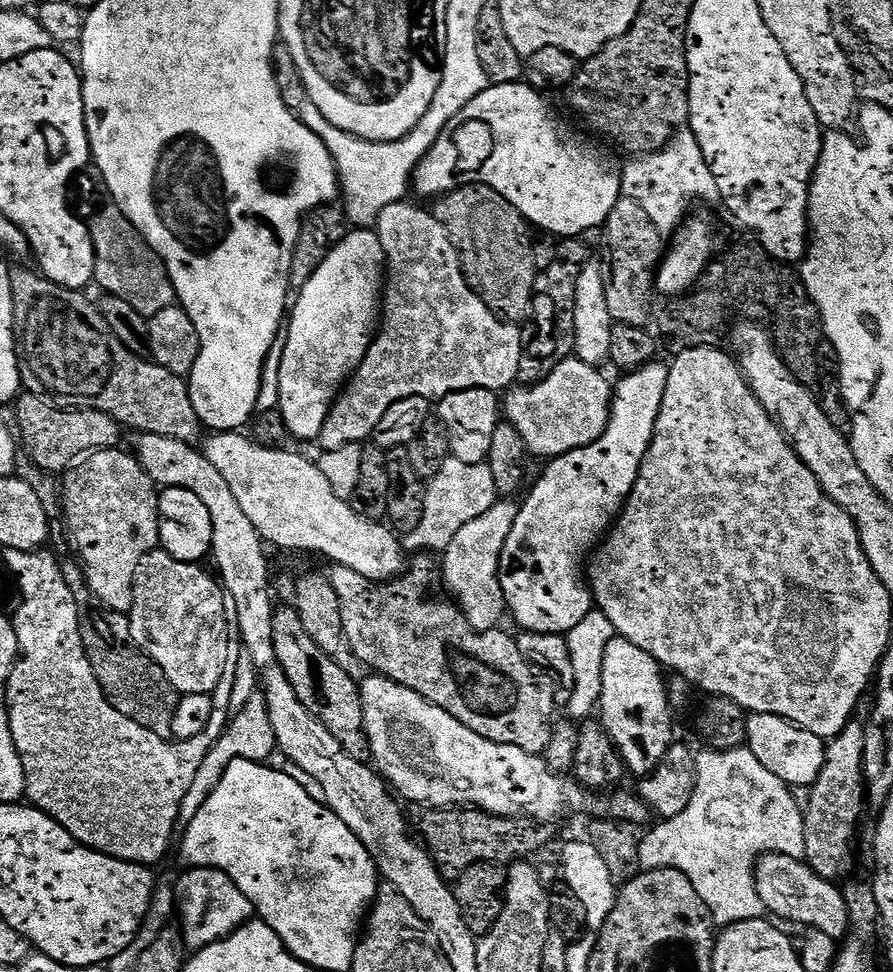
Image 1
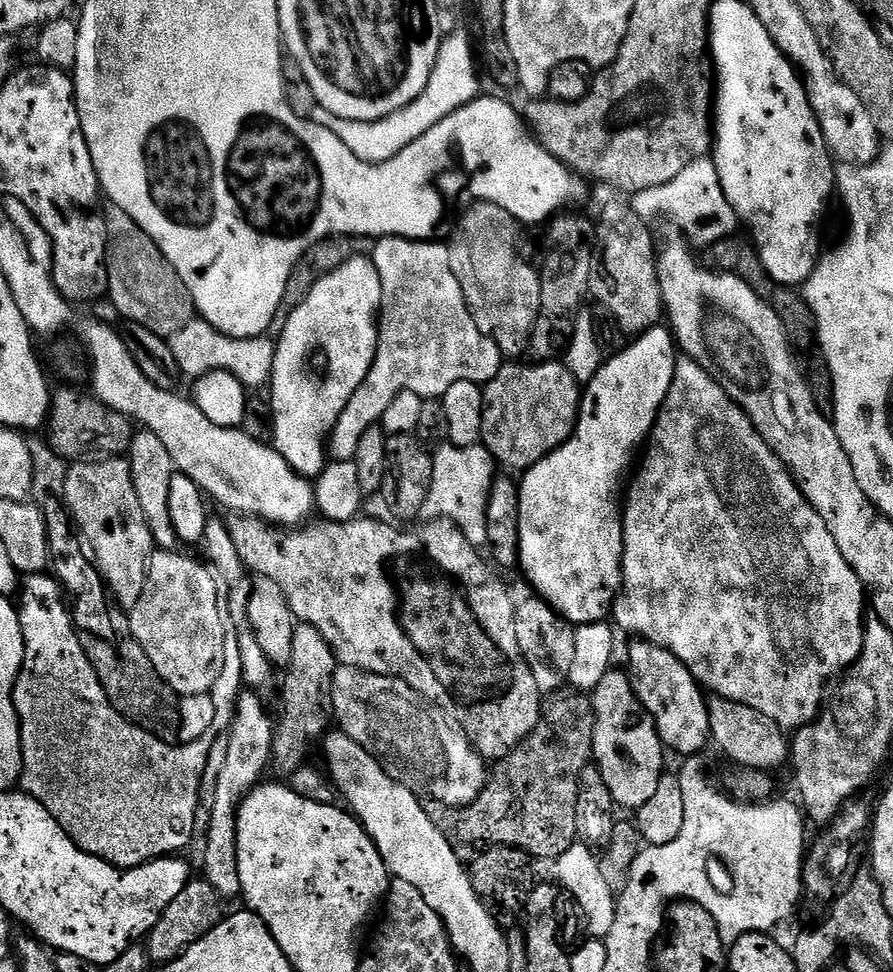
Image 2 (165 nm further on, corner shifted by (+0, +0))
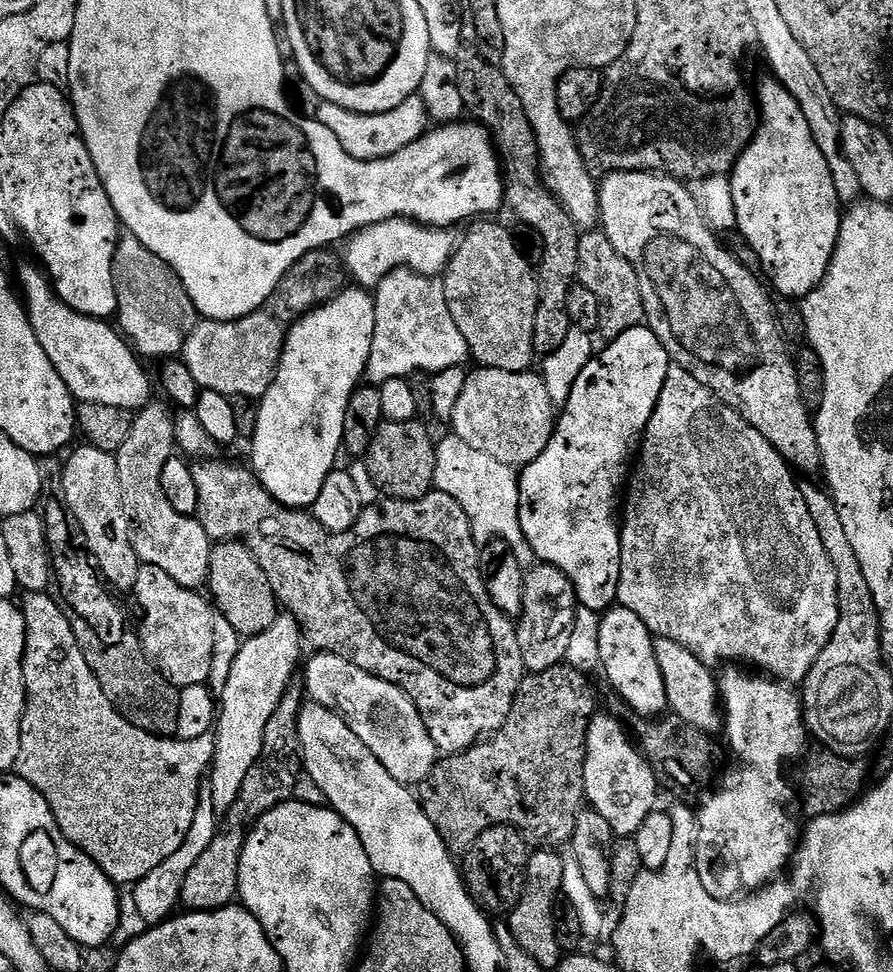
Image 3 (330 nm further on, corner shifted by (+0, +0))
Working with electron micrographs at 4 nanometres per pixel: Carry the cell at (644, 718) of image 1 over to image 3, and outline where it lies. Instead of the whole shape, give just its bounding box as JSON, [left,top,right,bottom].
[584,715,657,838]

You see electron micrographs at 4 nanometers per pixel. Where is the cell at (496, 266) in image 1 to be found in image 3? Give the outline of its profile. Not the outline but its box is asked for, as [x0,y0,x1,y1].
[442,223,540,372]

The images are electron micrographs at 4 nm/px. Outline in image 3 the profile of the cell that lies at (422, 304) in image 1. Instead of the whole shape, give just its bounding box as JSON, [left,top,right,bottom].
[366,267,469,385]

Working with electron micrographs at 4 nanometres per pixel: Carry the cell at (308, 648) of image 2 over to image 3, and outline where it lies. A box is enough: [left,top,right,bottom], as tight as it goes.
[179,687,306,912]

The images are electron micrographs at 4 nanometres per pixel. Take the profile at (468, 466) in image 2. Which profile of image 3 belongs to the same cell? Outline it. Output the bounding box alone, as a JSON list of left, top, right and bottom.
[435,436,521,546]

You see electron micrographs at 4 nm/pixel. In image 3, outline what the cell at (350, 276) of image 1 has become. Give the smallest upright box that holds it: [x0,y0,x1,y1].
[250,286,375,509]

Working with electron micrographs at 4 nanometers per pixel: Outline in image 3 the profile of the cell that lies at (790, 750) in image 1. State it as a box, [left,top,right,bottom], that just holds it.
[653,639,722,733]

